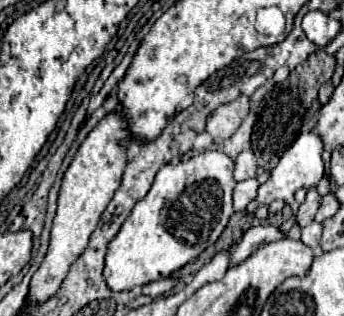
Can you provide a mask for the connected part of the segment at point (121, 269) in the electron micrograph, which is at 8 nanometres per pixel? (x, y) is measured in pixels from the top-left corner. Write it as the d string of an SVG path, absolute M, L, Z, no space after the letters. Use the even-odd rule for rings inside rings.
M207 150L201 152L189 160L181 160L179 164L165 164L147 192L143 200L139 200L131 212L131 216L121 226L119 234L111 240L105 256L105 282L113 292L121 290L133 290L135 286L145 286L149 282L155 282L159 278L167 278L173 272L181 270L185 264L195 260L209 244L213 244L221 232L225 230L229 218L233 216L233 160L219 152L219 150Z

